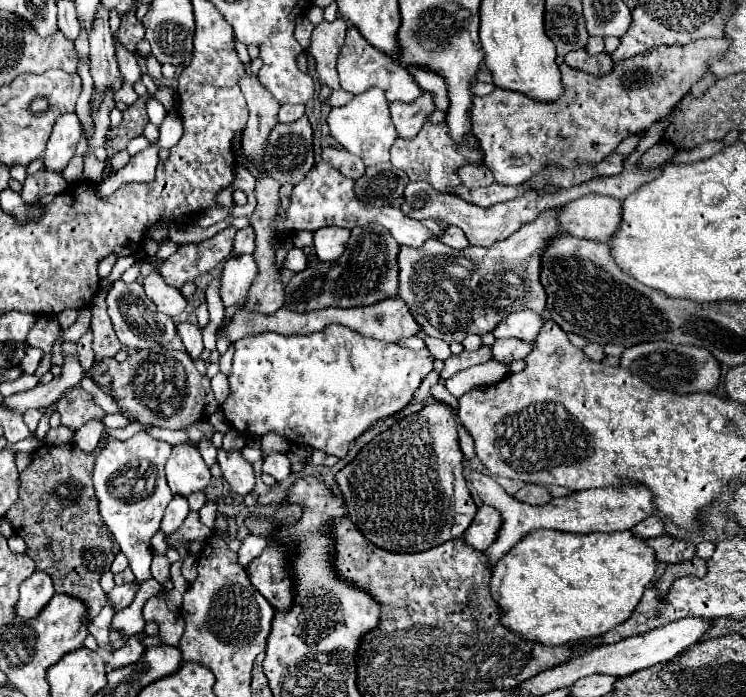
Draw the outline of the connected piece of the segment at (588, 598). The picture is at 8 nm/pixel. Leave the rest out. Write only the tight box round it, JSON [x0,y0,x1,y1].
[492,529,656,645]

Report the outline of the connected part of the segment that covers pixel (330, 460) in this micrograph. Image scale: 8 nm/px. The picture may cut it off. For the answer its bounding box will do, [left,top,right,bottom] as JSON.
[310,449,338,465]

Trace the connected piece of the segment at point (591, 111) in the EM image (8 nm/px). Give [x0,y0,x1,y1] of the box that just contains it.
[472,37,730,185]

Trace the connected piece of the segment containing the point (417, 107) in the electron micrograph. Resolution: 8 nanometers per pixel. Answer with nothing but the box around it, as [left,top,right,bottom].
[390,89,436,139]

